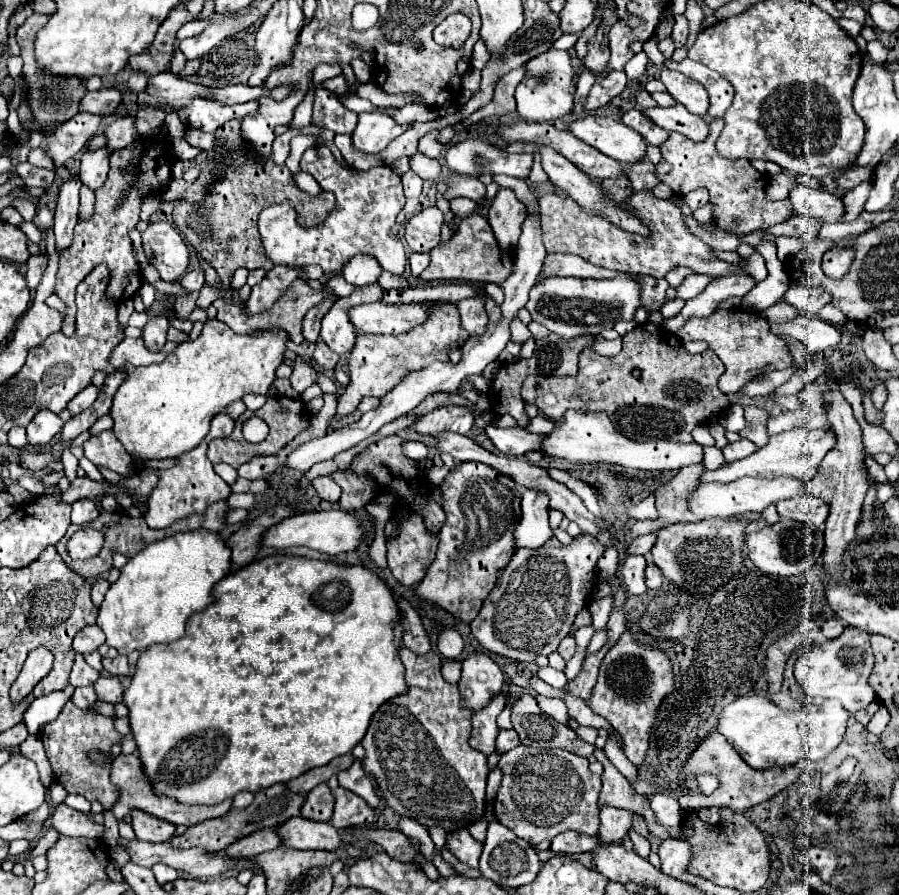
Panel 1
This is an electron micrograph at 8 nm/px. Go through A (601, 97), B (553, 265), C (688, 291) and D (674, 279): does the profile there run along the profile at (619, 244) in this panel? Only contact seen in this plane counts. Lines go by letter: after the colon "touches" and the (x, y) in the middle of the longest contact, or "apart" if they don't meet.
A: apart
B: touches (584, 260)
C: touches (703, 273)
D: touches (679, 266)

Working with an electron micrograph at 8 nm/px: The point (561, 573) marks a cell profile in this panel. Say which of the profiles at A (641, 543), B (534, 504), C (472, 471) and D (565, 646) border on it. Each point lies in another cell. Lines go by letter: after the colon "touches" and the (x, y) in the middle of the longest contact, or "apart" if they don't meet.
A: apart
B: touches (533, 548)
C: touches (493, 586)
D: touches (563, 638)

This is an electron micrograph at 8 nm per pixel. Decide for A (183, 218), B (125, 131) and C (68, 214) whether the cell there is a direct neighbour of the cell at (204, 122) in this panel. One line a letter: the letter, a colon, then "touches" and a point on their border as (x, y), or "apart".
A: touches (225, 122)
B: apart
C: apart

